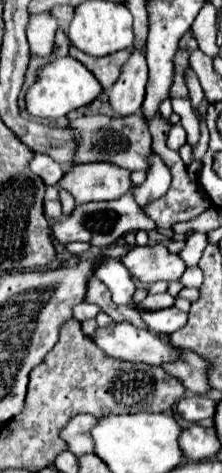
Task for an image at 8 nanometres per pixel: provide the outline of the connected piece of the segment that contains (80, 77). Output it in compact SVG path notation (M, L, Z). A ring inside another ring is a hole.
M63 56L39 68L35 84L25 94L25 108L31 116L37 116L37 118L61 118L67 112L77 110L89 104L91 100L95 100L101 90L103 88L97 82L97 78L79 60L71 56Z

